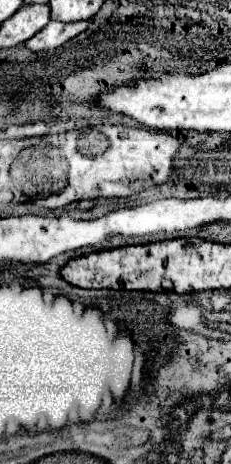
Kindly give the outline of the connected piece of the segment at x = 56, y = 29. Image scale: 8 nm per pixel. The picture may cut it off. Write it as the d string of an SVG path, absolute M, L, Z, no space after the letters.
M50 21L42 31L38 31L34 37L30 37L24 47L32 49L34 53L38 51L50 51L56 49L60 45L64 45L66 41L70 41L72 37L76 37L78 33L82 33L88 27L86 21L80 23L58 23L58 21Z

